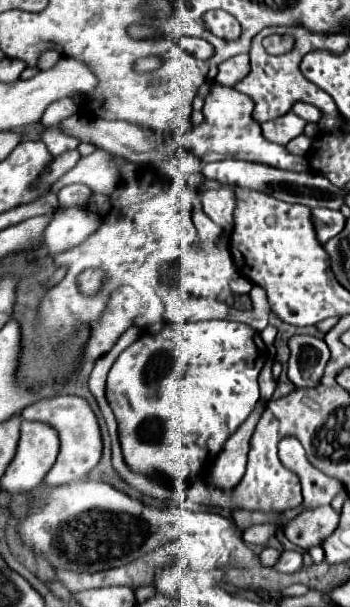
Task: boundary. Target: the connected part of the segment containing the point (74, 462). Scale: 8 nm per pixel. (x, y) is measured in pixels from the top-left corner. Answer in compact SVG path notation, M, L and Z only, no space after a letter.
M55 396L55 398L47 398L47 400L39 400L27 408L23 408L21 412L23 420L31 420L31 422L45 422L51 428L57 430L59 434L59 456L53 464L53 468L49 470L49 474L45 476L45 484L49 486L59 486L59 484L69 484L75 480L85 478L99 462L101 458L101 432L99 432L99 424L97 418L93 414L93 410L89 408L89 404L79 398L79 396Z

